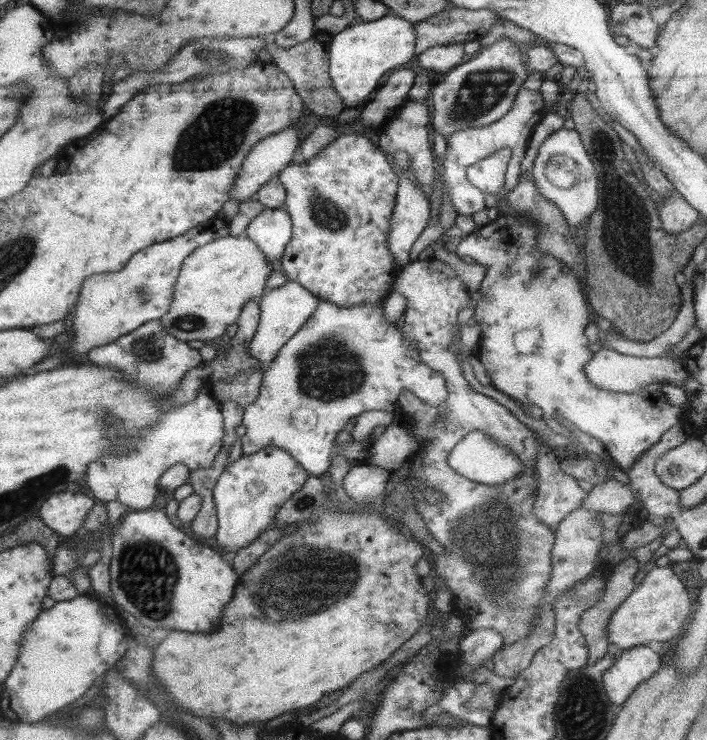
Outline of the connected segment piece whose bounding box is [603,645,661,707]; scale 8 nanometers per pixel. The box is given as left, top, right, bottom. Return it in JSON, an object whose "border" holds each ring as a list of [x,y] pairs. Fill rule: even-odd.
{"border":[[[647,645],[625,650],[603,674],[608,699],[620,707],[640,683],[660,669],[660,664],[660,654]]]}

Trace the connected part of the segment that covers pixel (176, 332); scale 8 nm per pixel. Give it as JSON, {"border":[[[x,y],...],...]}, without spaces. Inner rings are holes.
{"border":[[[228,235],[194,249],[182,262],[168,313],[159,318],[162,330],[182,342],[214,340],[222,336],[230,324],[237,322],[244,303],[262,298],[273,269],[260,248],[247,237]]]}

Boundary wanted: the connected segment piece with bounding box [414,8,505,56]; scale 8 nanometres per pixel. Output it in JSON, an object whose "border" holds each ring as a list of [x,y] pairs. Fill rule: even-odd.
{"border":[[[448,8],[424,21],[415,23],[415,54],[432,45],[466,43],[479,40],[494,24],[502,24],[505,18],[488,9]]]}

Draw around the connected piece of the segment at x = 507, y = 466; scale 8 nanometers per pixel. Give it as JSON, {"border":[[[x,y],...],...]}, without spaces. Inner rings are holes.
{"border":[[[474,430],[462,437],[449,452],[447,459],[450,467],[460,473],[463,479],[481,486],[498,486],[506,480],[518,478],[524,472],[524,463],[520,461],[520,457],[482,430]]]}

